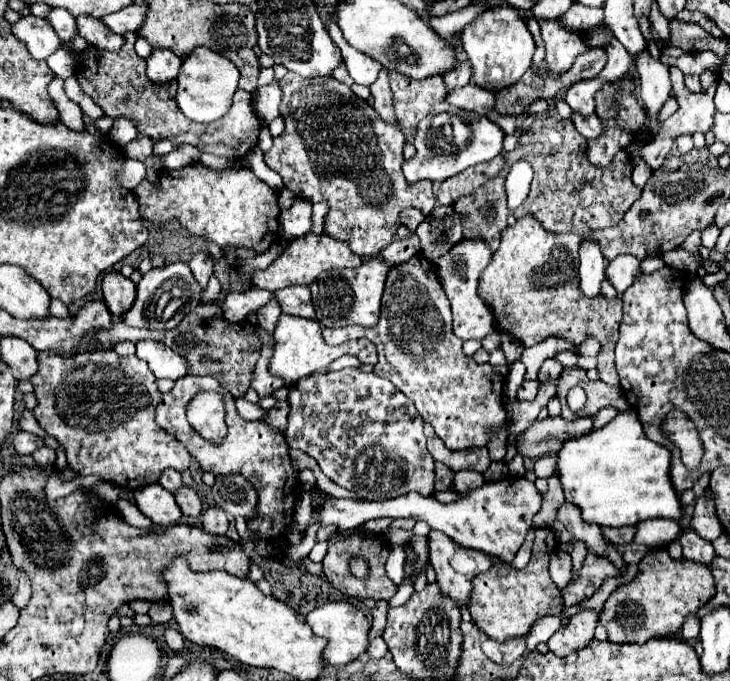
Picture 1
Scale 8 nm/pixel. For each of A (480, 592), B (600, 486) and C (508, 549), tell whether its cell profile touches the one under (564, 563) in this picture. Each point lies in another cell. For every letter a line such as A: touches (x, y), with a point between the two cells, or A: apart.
A: touches (549, 572)
B: apart
C: apart

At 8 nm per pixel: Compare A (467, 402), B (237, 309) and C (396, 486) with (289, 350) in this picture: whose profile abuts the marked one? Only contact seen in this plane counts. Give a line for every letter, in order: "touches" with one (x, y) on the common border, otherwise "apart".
A: touches (349, 340)
B: apart
C: touches (300, 379)

